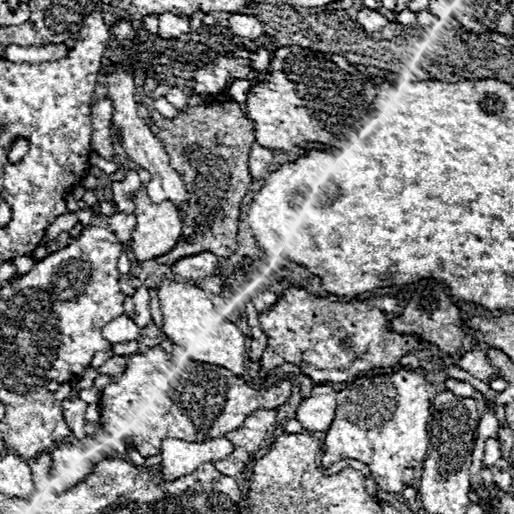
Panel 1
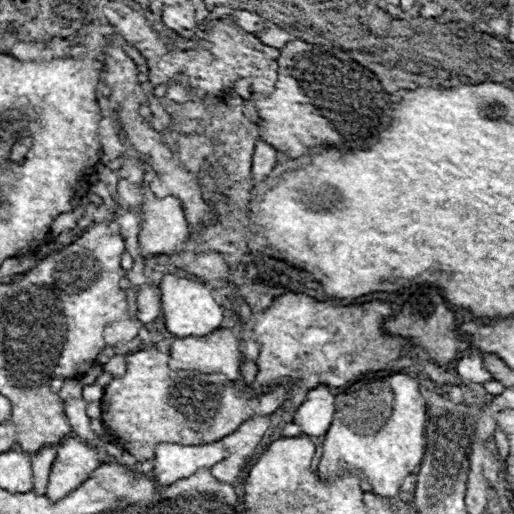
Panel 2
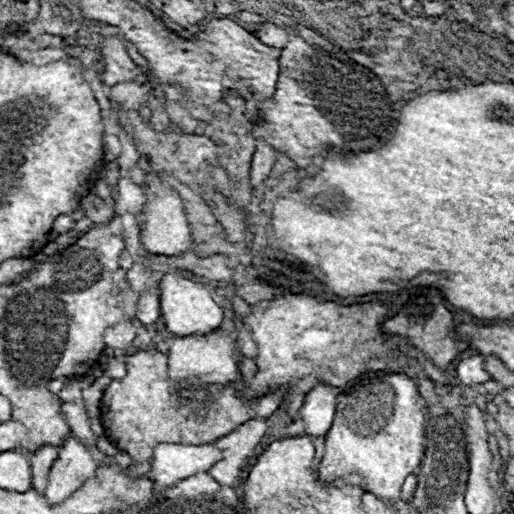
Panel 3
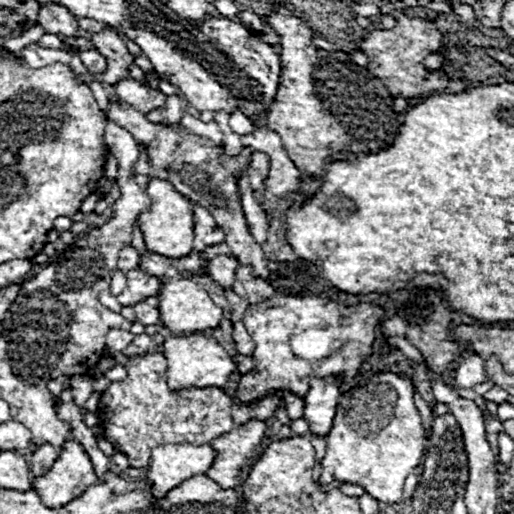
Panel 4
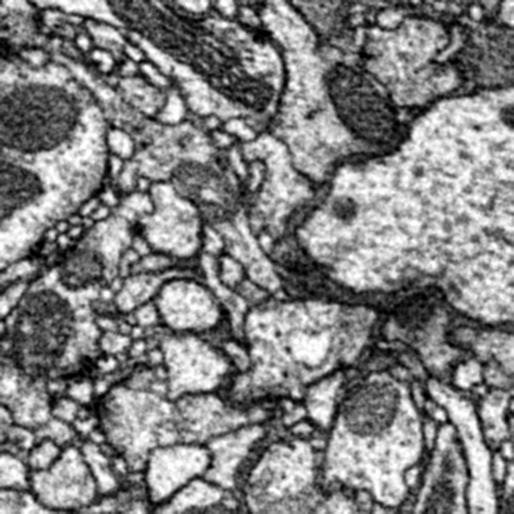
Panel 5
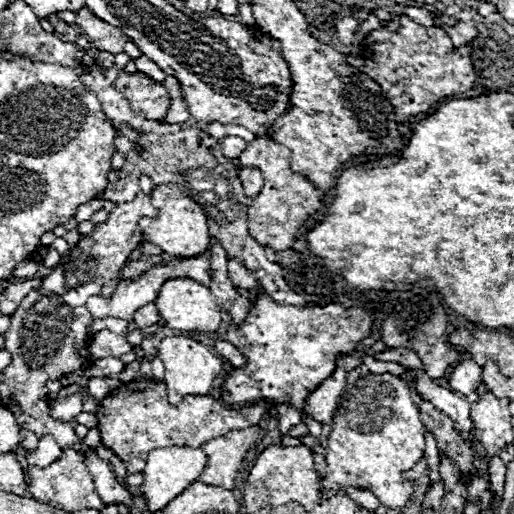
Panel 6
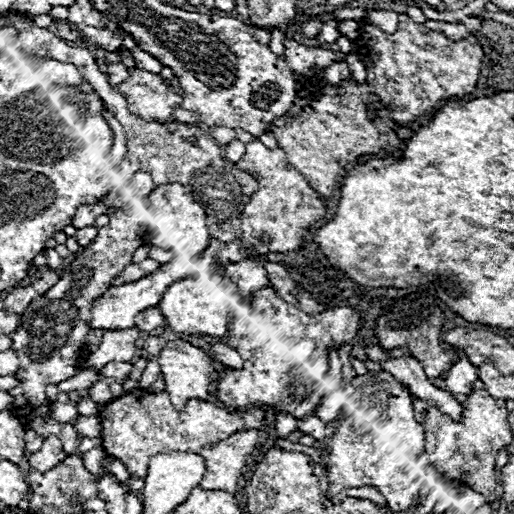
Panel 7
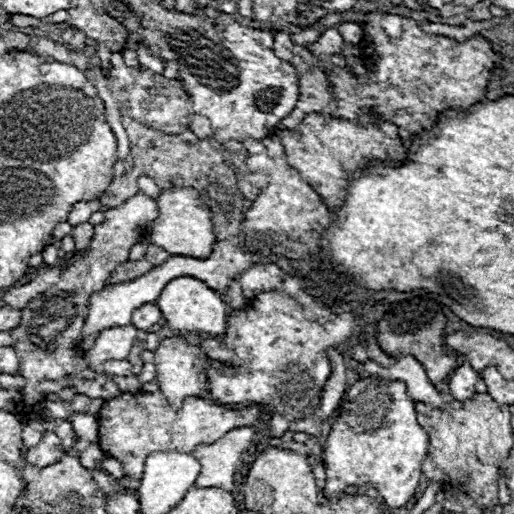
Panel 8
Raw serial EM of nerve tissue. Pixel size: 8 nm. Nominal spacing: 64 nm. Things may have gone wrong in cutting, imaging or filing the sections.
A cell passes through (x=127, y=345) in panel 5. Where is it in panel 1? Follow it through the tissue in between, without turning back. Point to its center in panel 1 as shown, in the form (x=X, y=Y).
(x=122, y=330)

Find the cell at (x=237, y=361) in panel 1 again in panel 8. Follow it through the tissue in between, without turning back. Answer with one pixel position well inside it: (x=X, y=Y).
(x=178, y=377)

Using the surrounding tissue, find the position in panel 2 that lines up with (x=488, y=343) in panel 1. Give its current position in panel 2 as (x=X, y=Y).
(x=484, y=347)

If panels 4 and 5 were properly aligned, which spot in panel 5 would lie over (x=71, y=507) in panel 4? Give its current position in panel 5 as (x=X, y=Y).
(x=71, y=507)

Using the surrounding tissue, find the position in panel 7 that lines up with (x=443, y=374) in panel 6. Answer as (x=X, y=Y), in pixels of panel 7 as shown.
(x=440, y=371)

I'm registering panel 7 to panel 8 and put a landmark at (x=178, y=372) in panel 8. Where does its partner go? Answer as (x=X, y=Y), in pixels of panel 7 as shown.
(x=181, y=375)

